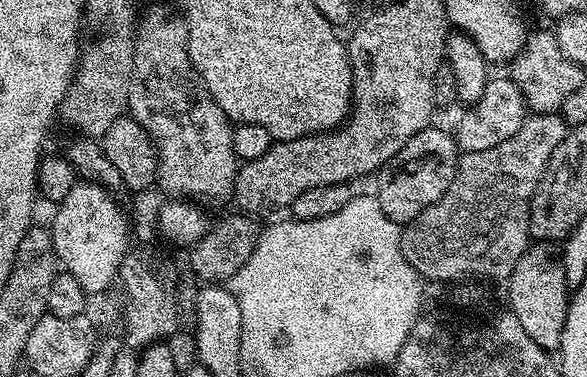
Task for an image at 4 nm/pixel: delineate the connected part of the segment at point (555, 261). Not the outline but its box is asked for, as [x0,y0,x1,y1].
[505,242,571,352]

